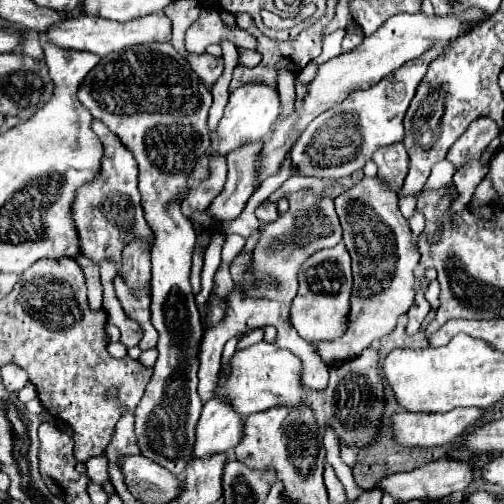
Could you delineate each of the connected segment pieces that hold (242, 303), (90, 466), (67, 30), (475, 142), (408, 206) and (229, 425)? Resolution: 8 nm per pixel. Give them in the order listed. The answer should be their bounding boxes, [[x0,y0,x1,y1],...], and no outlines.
[[198,189,342,401],[86,455,114,497],[46,13,172,57],[446,119,500,169],[399,195,417,219],[194,399,242,459]]

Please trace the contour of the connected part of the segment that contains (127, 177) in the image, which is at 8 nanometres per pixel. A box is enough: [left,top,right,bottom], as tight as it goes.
[72,119,154,263]

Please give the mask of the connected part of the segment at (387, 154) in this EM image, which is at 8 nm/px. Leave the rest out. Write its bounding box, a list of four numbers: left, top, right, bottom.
[372,142,409,193]

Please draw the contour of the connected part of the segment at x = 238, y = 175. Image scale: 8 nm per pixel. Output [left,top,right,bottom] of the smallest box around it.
[206,141,262,223]

